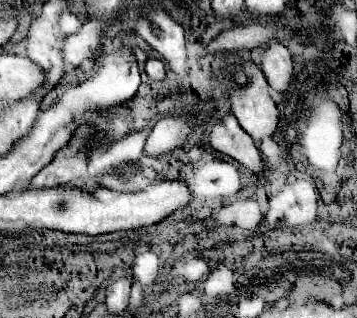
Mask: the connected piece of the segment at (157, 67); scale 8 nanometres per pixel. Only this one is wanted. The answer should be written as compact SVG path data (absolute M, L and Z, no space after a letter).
M147 59L147 63L145 63L145 73L153 79L153 81L163 81L165 79L165 65L163 65L163 61L159 61L159 59Z

